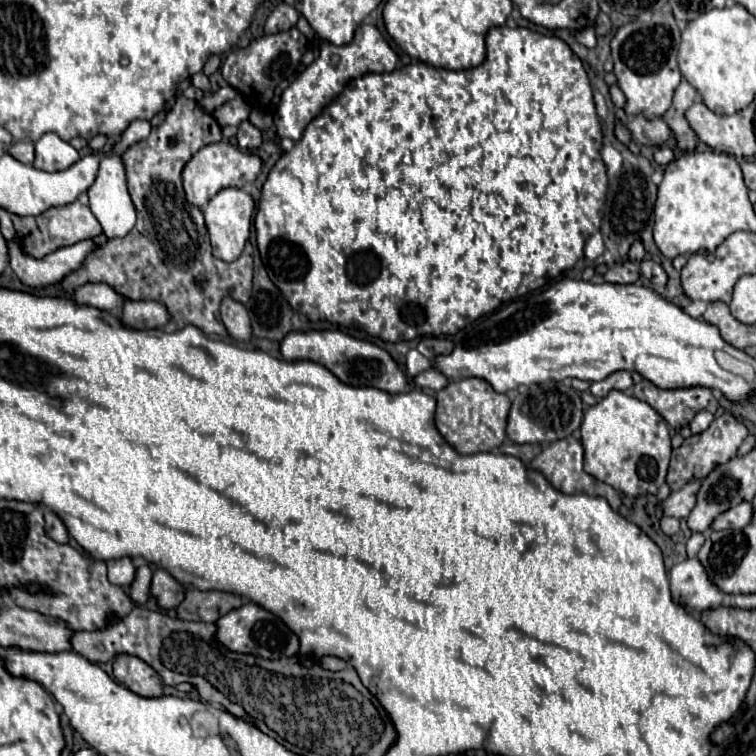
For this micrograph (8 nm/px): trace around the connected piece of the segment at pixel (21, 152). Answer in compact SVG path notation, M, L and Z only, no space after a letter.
M29 140L13 142L13 144L7 148L7 154L13 156L15 160L23 162L23 164L31 164L31 162L33 162L33 142L29 142Z

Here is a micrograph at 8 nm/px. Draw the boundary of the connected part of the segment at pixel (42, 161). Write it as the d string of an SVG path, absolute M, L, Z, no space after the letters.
M51 132L41 136L41 140L35 142L33 166L39 170L45 170L45 172L65 170L71 164L75 164L77 160L79 160L77 150L69 142L63 142L59 136L55 136Z

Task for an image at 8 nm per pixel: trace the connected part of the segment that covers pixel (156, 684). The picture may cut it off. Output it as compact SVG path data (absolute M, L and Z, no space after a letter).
M117 656L113 662L113 674L125 688L143 698L163 696L163 684L157 672L135 656Z

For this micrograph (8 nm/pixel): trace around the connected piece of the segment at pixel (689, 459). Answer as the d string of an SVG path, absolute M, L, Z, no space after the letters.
M725 412L723 416L715 418L713 424L703 434L689 436L677 450L673 450L671 466L669 466L669 474L667 474L667 482L669 482L671 490L679 490L683 484L687 484L691 480L705 478L719 464L725 464L731 458L735 458L737 456L737 448L747 438L747 434L749 434L747 428L741 422L737 422L729 412Z

